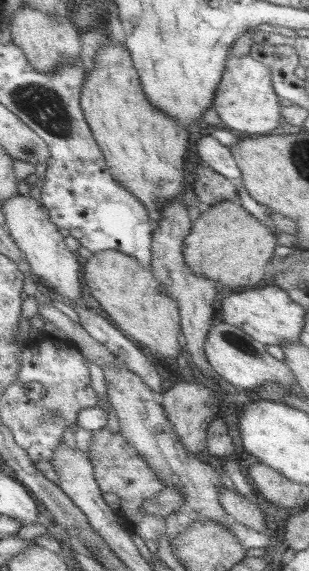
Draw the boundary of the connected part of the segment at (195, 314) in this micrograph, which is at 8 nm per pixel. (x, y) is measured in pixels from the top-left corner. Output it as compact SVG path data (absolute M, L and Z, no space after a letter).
M181 198L164 206L161 210L161 218L158 226L152 233L151 241L151 271L161 282L165 294L177 303L178 312L181 318L181 330L186 339L184 349L191 354L194 364L198 366L202 374L208 378L218 378L219 374L211 367L205 353L205 342L214 323L214 298L218 294L217 285L213 280L202 278L201 275L194 274L183 256L184 240L191 231L192 221L188 215L188 209Z

